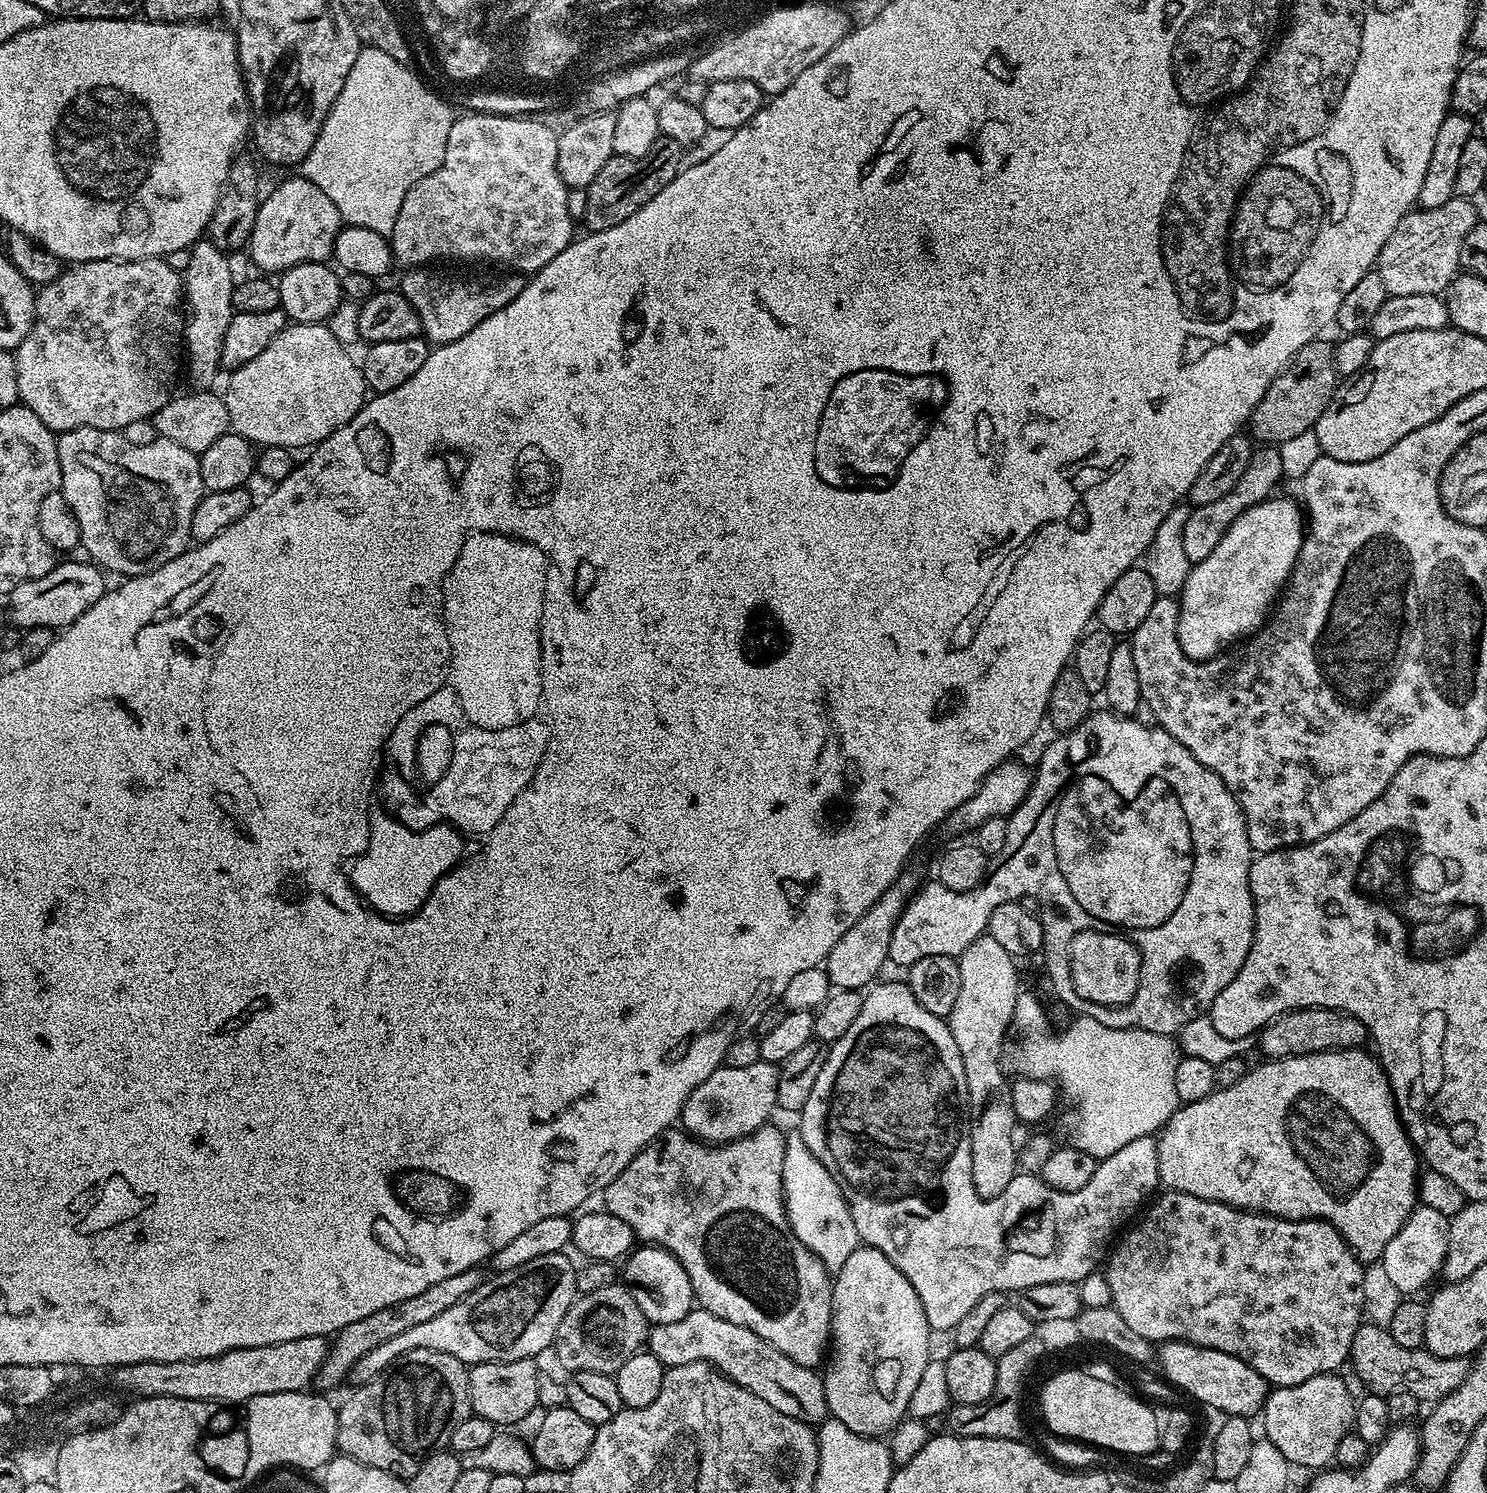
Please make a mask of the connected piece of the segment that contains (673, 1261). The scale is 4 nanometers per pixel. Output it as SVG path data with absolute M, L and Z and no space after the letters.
M640 1246L629 1252L622 1264L622 1283L634 1298L634 1302L638 1302L638 1310L642 1310L649 1325L678 1322L678 1318L686 1318L686 1314L694 1307L690 1278L686 1278L686 1270L682 1270L682 1262L678 1262L678 1258L674 1258L674 1254L670 1254L665 1248Z

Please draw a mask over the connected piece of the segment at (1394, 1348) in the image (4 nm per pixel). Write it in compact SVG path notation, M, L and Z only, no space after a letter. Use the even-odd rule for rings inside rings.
M1361 1323L1354 1334L1350 1368L1365 1384L1369 1393L1387 1398L1392 1392L1409 1392L1422 1402L1438 1402L1446 1398L1468 1377L1469 1361L1463 1356L1458 1358L1438 1358L1427 1348L1407 1348L1398 1346L1394 1338L1390 1338L1387 1327L1376 1324Z

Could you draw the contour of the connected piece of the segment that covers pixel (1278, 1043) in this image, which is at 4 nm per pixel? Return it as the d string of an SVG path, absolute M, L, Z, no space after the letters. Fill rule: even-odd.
M1298 1008L1289 1010L1282 1016L1271 1020L1258 1033L1261 1057L1268 1060L1281 1060L1302 1054L1315 1052L1333 1052L1339 1048L1359 1048L1369 1039L1366 1026L1345 1012L1336 1012L1333 1008Z

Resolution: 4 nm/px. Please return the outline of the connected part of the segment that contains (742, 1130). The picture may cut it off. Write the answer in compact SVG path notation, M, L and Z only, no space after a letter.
M759 1060L754 1066L719 1067L686 1098L680 1111L679 1127L706 1144L730 1144L765 1127L777 1111L776 1095L780 1069Z

